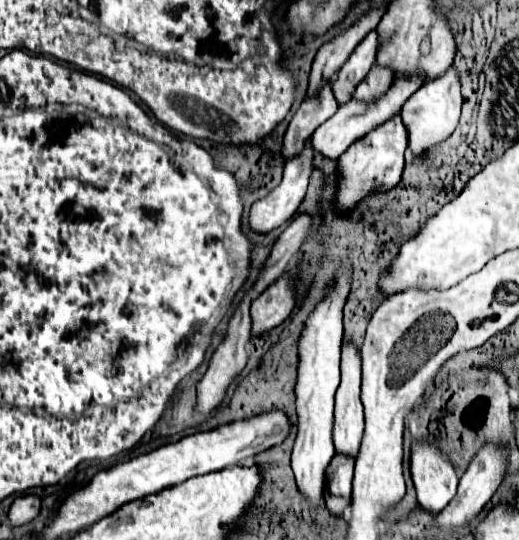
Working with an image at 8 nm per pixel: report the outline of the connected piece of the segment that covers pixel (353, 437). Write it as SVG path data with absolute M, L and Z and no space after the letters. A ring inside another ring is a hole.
M347 339L341 345L341 385L335 395L335 427L333 427L333 441L335 451L345 455L357 455L359 443L363 437L363 405L361 405L361 351L355 343Z

